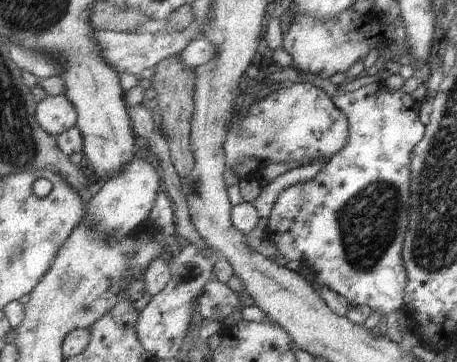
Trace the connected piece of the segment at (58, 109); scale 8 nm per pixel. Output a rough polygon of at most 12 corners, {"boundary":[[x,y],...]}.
{"boundary":[[66,95],[39,101],[36,117],[56,137],[78,125]]}

